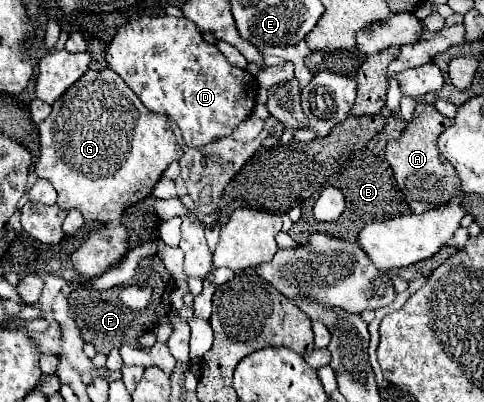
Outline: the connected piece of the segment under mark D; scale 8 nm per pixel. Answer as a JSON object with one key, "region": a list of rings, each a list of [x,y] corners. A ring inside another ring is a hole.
{"region":[[[141,16],[127,22],[125,26],[119,26],[107,48],[105,60],[109,68],[115,70],[125,80],[125,84],[139,96],[149,112],[163,114],[181,128],[183,140],[191,148],[201,148],[213,142],[213,138],[231,136],[237,124],[243,122],[255,106],[255,94],[259,88],[257,80],[247,70],[231,66],[213,44],[207,44],[201,38],[197,26],[187,18]]]}

